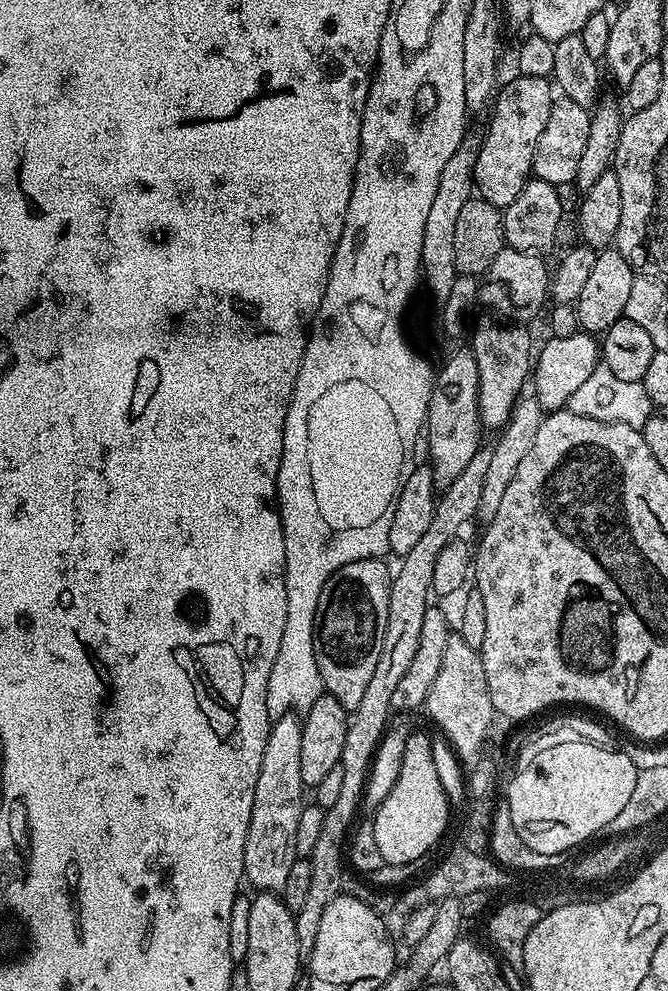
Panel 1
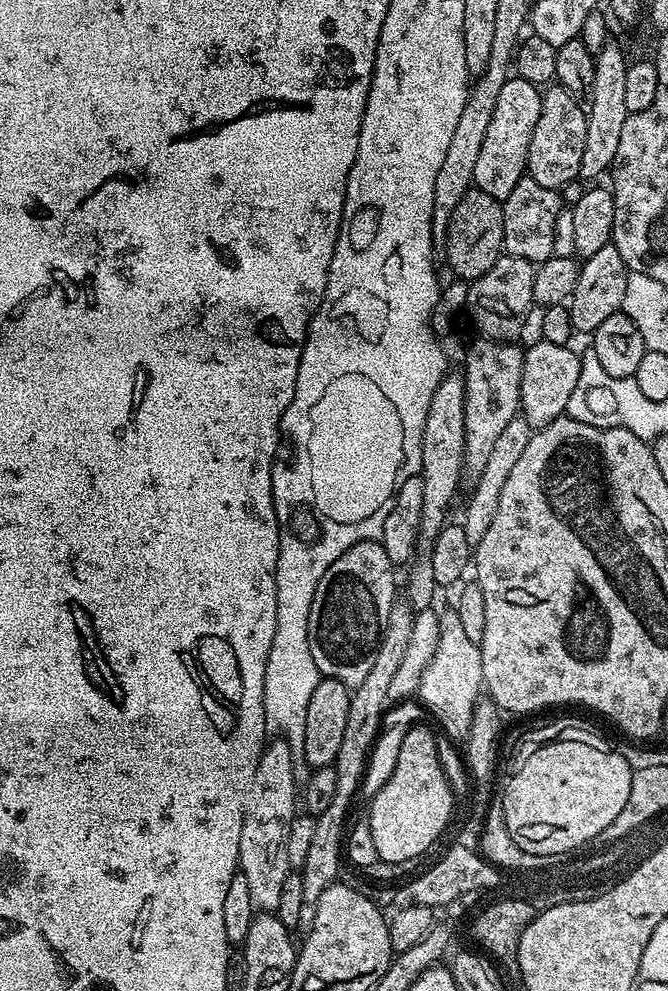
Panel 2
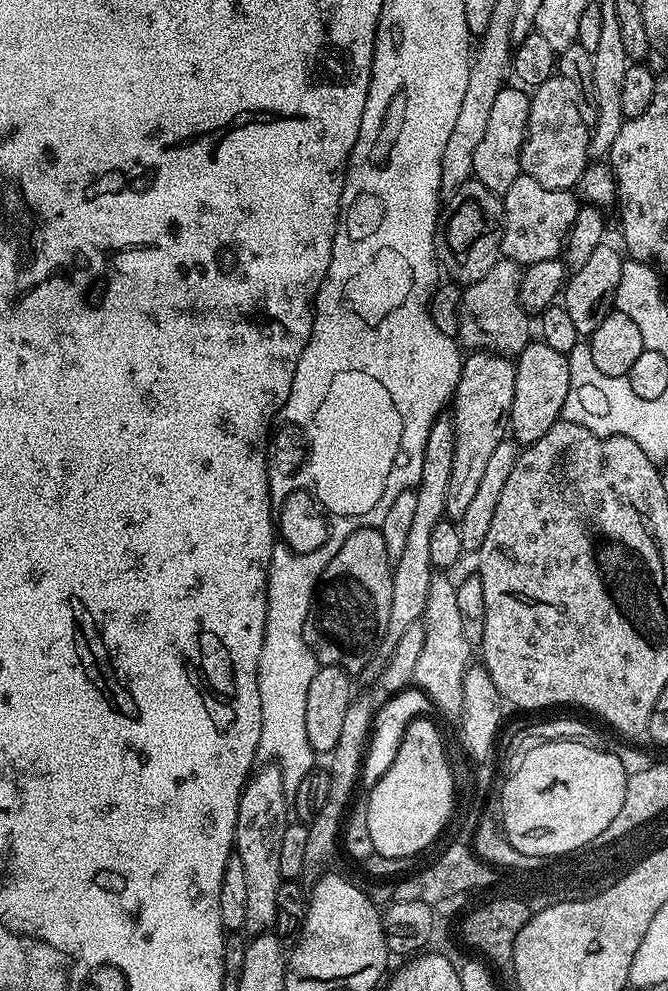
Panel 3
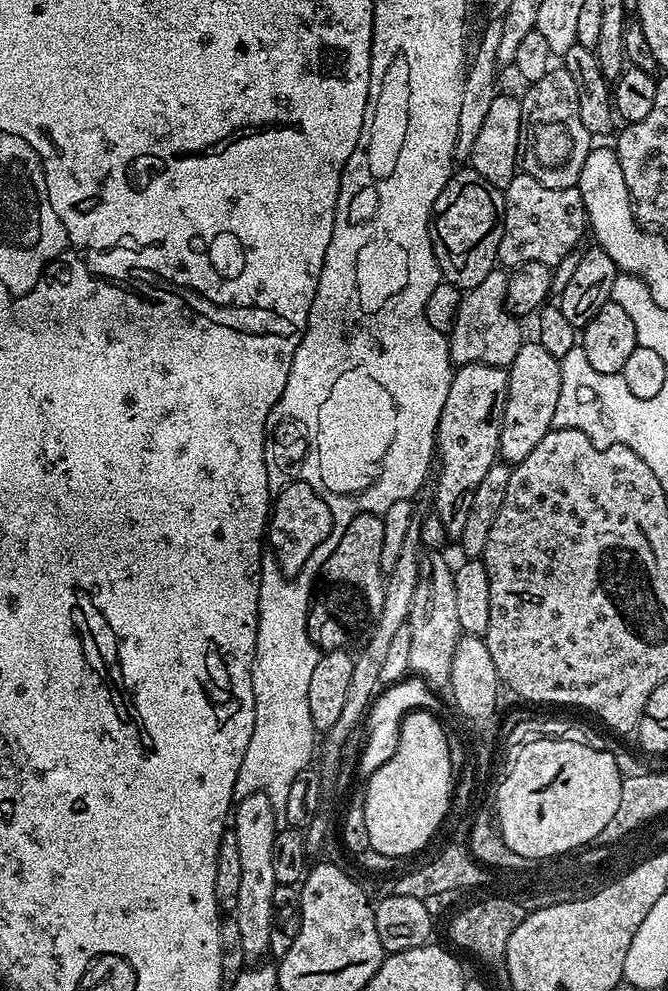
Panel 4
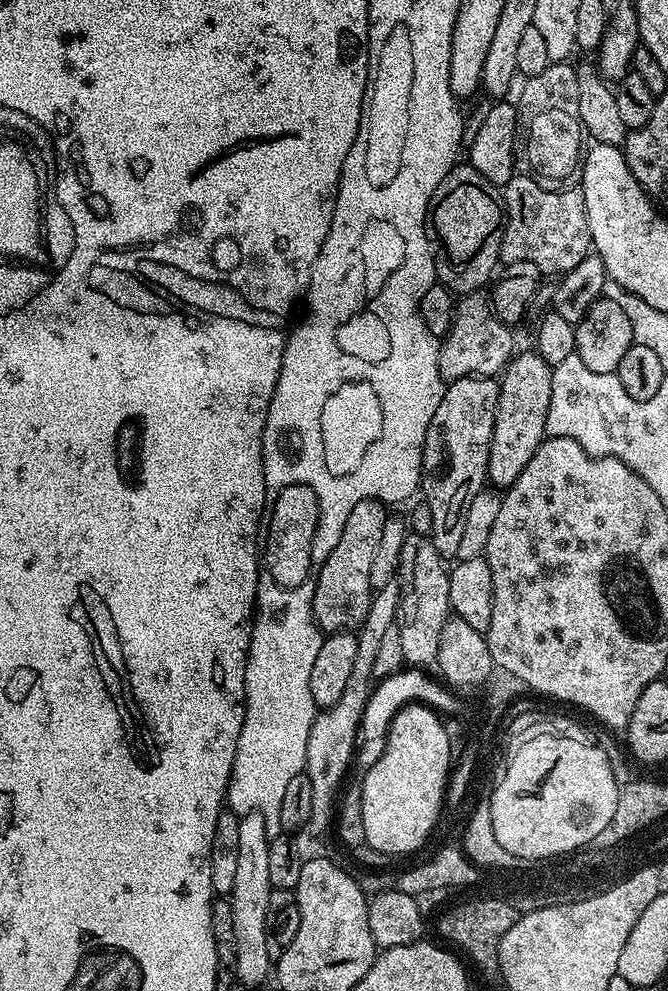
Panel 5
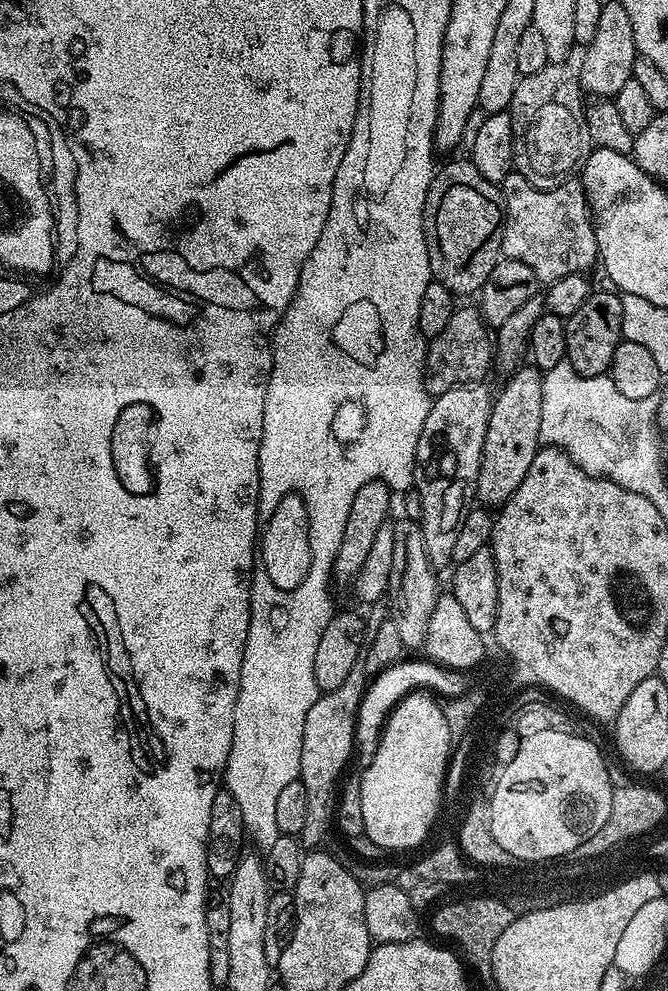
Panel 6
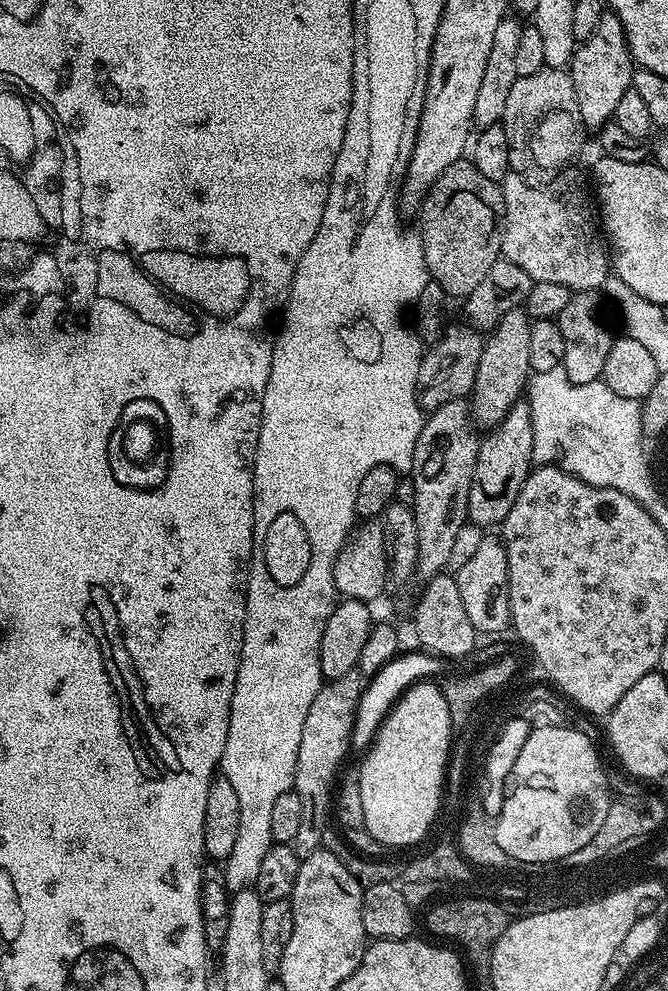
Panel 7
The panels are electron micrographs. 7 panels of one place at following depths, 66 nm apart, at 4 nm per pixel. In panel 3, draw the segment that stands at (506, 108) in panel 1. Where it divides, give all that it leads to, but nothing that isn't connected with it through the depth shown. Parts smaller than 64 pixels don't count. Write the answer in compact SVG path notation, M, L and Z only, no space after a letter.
M506 86L498 90L498 95L490 109L490 119L482 134L482 142L478 142L478 150L474 150L474 166L472 175L486 190L502 194L514 186L521 176L520 151L526 138L528 119L530 118L531 95L523 87Z

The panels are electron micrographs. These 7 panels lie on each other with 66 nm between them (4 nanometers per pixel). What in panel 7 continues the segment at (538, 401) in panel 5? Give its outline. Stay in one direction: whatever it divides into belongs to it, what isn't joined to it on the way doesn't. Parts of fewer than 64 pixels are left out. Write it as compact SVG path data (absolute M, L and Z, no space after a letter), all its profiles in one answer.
M526 402L513 404L506 418L499 420L489 432L492 433L480 441L478 462L474 466L468 499L468 520L481 530L492 530L503 524L506 514L510 514L514 501L518 499L518 490L522 490L533 470L534 430L530 406Z

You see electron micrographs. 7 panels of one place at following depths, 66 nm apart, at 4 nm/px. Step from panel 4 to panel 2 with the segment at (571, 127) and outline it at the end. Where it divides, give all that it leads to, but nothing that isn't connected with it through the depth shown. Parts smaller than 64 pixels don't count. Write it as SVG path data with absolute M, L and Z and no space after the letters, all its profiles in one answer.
M563 86L549 87L542 95L542 114L538 114L538 123L530 138L526 169L527 179L538 182L538 186L564 190L572 179L575 181L580 175L588 117L585 105L579 104L572 96L575 95Z

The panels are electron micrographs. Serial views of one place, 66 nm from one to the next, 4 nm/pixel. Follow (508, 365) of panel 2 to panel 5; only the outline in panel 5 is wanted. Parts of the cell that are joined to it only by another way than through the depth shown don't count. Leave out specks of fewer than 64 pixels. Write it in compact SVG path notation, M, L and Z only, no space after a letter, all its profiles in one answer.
M467 376L461 380L451 381L442 394L442 402L438 402L438 410L434 410L434 418L430 418L422 454L419 491L422 496L424 492L423 499L430 510L431 542L442 557L455 557L462 539L462 530L466 526L466 510L470 510L470 502L474 494L485 491L490 442L494 438L494 418L498 410L499 393L499 383L486 376Z

